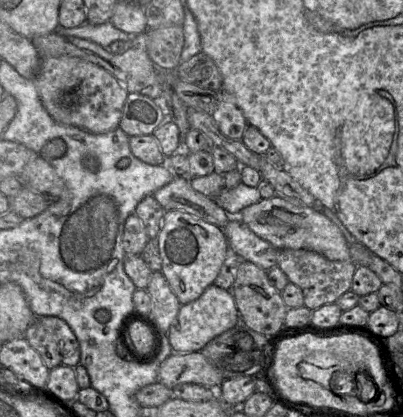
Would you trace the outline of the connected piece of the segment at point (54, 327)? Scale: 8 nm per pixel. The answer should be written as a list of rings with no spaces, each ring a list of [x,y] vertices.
[[[54,316],[36,317],[50,331],[57,342],[62,364],[75,368],[80,364],[79,342],[70,326],[61,318]]]

